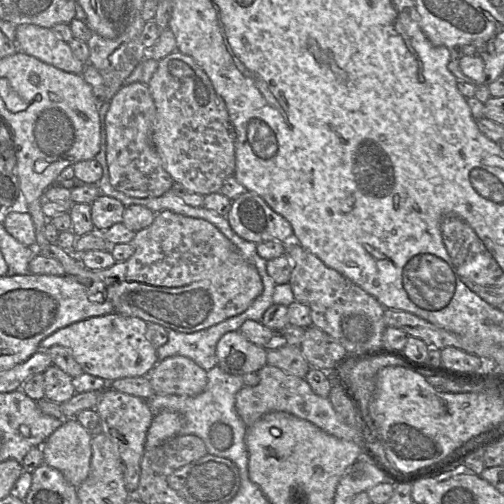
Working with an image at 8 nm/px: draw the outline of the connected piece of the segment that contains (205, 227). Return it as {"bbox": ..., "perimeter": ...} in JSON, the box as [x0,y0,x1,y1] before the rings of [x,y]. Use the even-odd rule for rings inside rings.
{"bbox":[34,210,263,333],"perimeter":[[[162,210],[156,213],[150,226],[135,233],[130,243],[134,247],[134,253],[129,259],[98,270],[87,268],[79,254],[65,251],[56,243],[49,242],[34,249],[42,256],[58,260],[66,275],[88,287],[88,296],[104,293],[104,299],[113,304],[114,312],[138,317],[183,333],[208,328],[244,312],[263,291],[263,282],[256,267],[242,256],[218,228],[205,219]]]}

